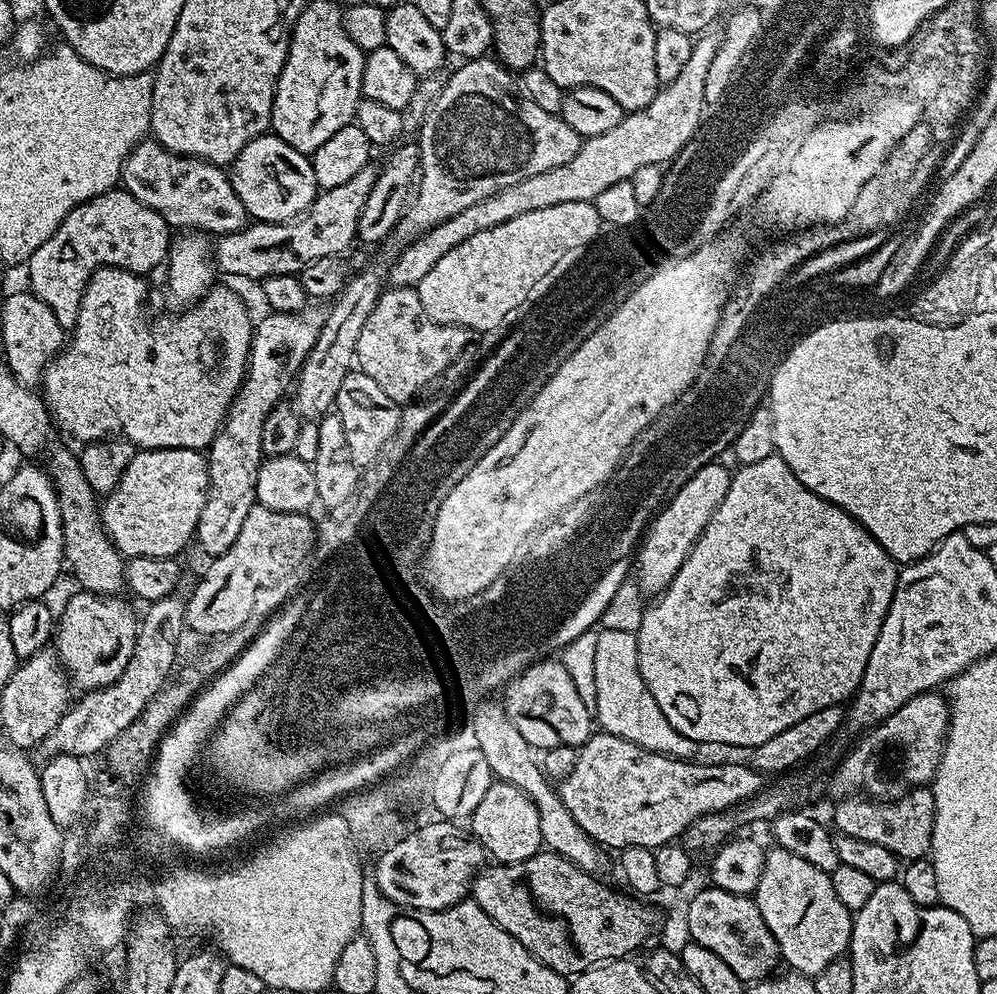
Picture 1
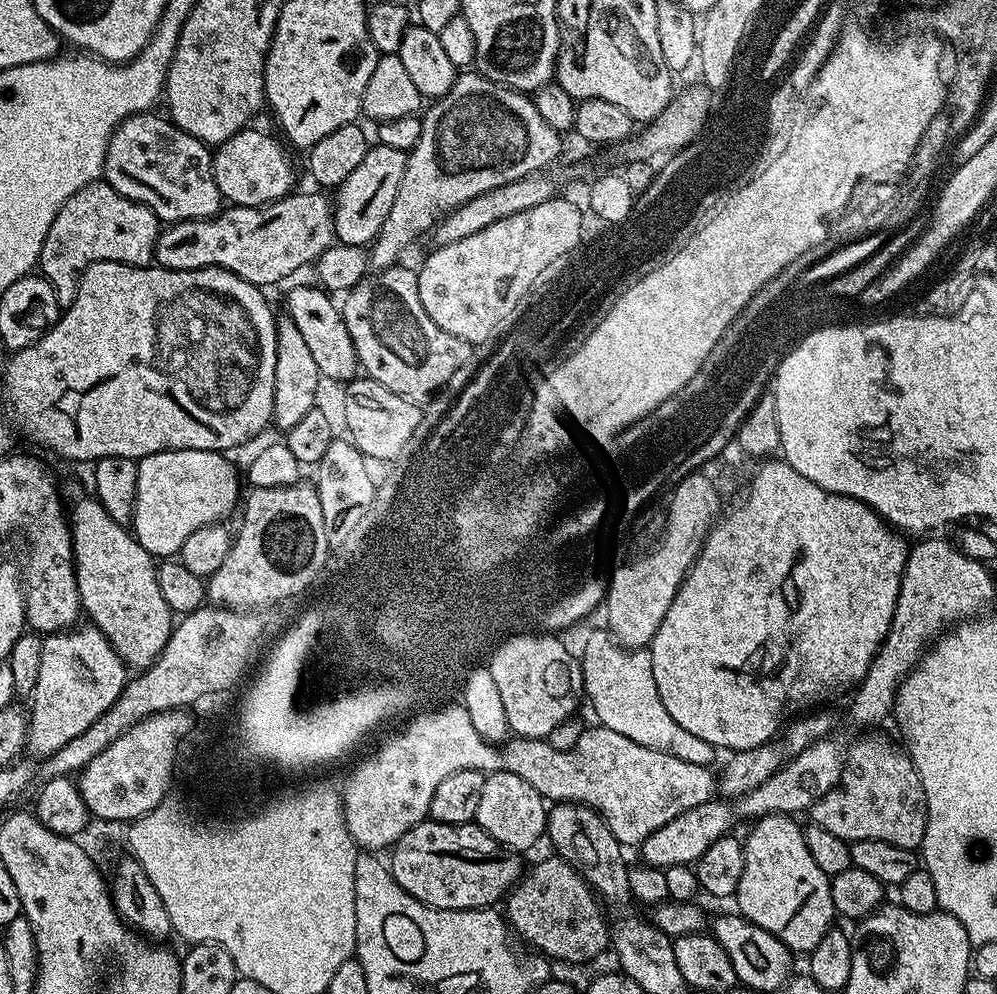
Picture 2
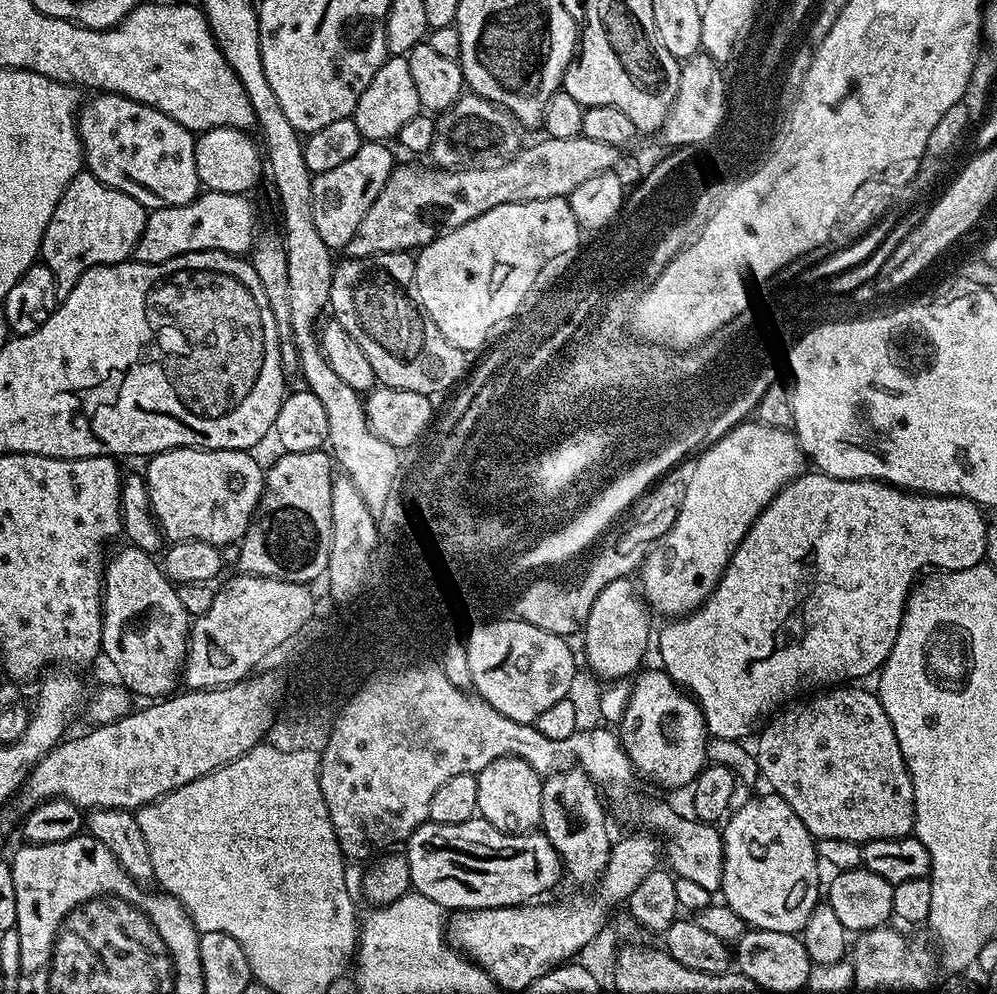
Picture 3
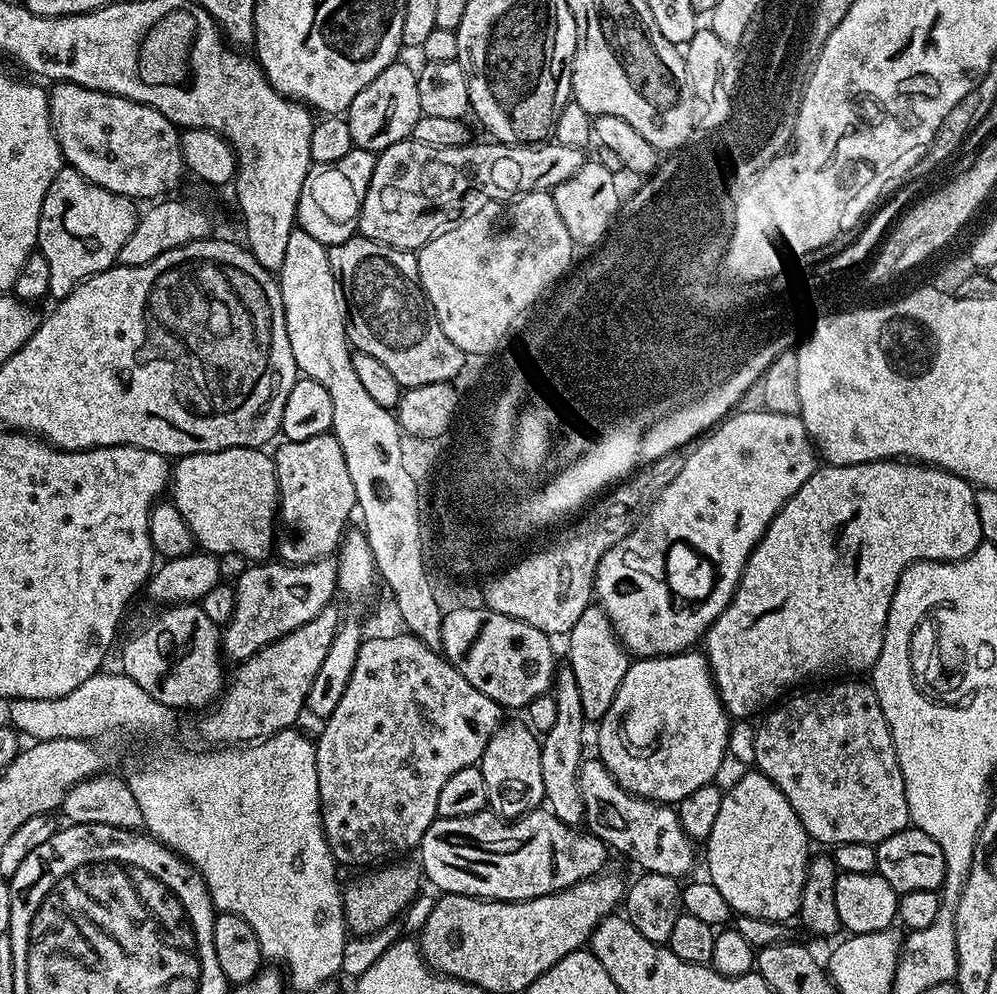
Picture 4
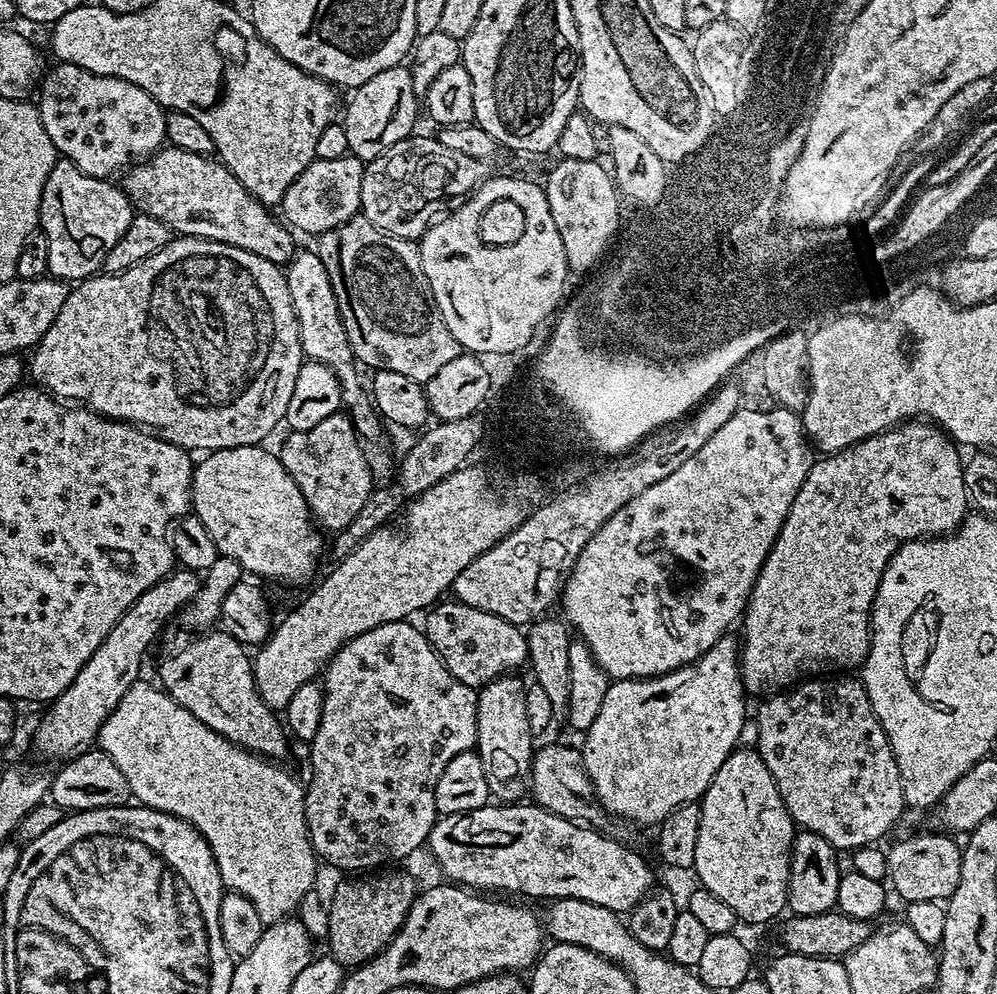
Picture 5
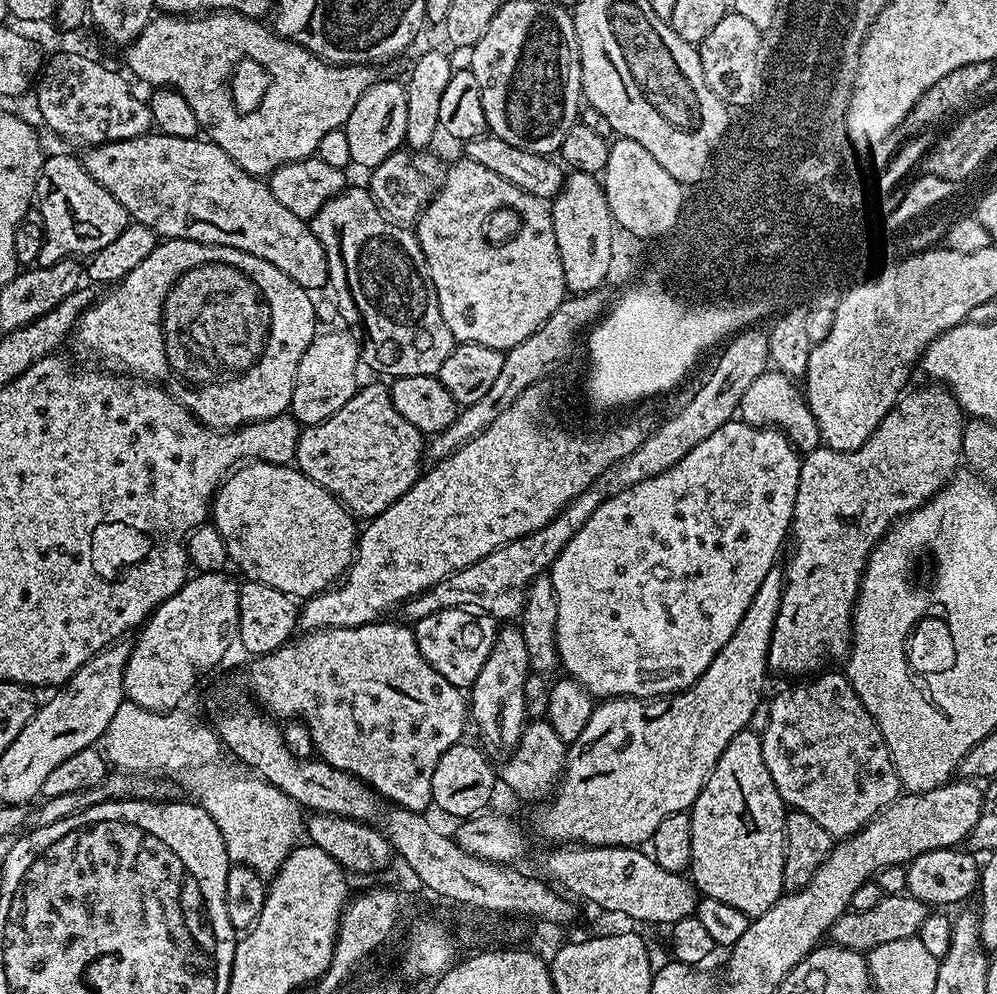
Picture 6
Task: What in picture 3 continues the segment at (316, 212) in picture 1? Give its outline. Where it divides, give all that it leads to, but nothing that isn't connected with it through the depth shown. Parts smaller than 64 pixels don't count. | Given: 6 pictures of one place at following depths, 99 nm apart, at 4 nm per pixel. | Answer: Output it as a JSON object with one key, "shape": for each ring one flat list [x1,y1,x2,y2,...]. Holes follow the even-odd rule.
{"shape":[[204,190,189,204,151,209,144,217,144,229,136,243,135,263,157,264,178,258,182,254,206,250,239,257,251,253,258,235,256,236,256,208,248,199,244,194]]}

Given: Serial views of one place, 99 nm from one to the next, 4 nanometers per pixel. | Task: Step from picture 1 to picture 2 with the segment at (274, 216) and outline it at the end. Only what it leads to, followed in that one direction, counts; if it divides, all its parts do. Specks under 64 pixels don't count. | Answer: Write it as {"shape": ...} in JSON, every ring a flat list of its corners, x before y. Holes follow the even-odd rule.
{"shape":[[256,126,243,128,219,145,212,152,212,169,220,195,229,205,261,208,264,204,281,200,293,191,292,164,283,146,274,137,259,132]]}

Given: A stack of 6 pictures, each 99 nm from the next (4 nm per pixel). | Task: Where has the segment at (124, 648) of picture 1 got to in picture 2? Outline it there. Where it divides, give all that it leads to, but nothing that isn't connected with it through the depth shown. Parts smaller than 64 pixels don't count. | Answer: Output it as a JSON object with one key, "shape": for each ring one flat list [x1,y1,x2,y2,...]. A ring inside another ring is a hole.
{"shape":[[73,626,62,632,53,632,43,637,42,667,38,670,38,682,30,697,30,713,28,715,27,751,32,751,36,758,50,756,71,739,78,738,92,723,97,722,102,714,109,710,122,694,126,683,126,665,119,654,112,649,111,642,102,630,95,626,80,628]]}

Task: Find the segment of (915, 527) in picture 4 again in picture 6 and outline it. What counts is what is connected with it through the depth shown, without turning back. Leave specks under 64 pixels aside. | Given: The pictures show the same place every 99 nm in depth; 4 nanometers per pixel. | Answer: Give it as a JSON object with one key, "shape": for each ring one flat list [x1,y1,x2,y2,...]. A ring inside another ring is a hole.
{"shape":[[928,386,901,395,896,406,870,434,870,438,853,452,835,452,823,446,801,459,798,474,798,498,794,502,790,548,792,557,783,569,782,606,770,638,768,667,792,678,808,678,823,673,839,662,847,661,852,646,852,609,860,592,860,580,872,553,872,547,897,520,928,503,962,464,962,434,966,413,955,396,944,386]]}

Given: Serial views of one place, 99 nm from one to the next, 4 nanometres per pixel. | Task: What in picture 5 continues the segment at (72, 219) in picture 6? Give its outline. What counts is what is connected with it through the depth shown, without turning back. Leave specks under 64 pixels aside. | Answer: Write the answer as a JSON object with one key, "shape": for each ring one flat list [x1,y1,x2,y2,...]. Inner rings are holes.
{"shape":[[63,158,57,159,56,165,50,170,46,186,42,190,38,228,46,234,46,246,50,246,48,270,55,279,79,282,97,275,103,269,106,254,110,254,110,250,114,250,114,246,126,234,134,209,123,187,116,185,115,188,112,183,113,181,108,178,82,174,78,166]]}

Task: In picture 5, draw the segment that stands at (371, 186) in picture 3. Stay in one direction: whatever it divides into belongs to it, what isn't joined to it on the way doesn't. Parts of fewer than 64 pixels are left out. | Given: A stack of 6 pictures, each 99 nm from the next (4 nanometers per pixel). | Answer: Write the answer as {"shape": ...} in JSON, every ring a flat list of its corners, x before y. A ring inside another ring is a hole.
{"shape":[[351,154,342,158,312,160,310,166,306,166,306,170,302,170,302,174,298,174,294,182,290,182,286,194,279,202,279,211,284,211,283,219,297,233,319,234,334,230,334,226,342,226,351,216,360,212,364,165,365,161]]}

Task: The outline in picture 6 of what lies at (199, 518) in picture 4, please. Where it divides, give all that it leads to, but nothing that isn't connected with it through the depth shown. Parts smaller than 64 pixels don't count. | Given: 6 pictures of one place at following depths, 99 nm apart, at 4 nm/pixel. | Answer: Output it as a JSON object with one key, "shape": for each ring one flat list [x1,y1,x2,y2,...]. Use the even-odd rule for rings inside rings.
{"shape":[[259,462,239,465,217,490,210,520,218,534,222,534,229,561,244,571,244,580,274,586,274,590,282,590,293,598,317,596,319,592,328,591,348,571,356,554,358,528,352,525,352,513,295,466]]}

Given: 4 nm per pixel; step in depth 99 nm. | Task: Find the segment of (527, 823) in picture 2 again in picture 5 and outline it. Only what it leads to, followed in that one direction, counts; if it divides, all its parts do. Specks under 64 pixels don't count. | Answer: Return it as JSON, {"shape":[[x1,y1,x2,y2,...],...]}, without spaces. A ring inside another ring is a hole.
{"shape":[[505,674,479,689,476,697,476,747,486,770,488,791,497,801,516,802,529,791,534,755,534,735,526,718,525,681]]}

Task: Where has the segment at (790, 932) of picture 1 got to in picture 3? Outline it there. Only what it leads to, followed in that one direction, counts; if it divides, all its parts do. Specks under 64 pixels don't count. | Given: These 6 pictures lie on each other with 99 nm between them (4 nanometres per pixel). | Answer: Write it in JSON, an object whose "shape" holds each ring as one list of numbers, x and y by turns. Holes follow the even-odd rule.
{"shape":[[767,795,746,801,740,809,737,807,723,825,724,865,719,895,723,903,728,904,730,910,734,910,734,914,744,920,745,925,800,934,803,933,806,922,810,922,810,914,814,914,816,905,822,900,822,861,818,855,818,844,808,833,806,826,802,826,802,818,798,818,798,814,790,810,781,796]]}

